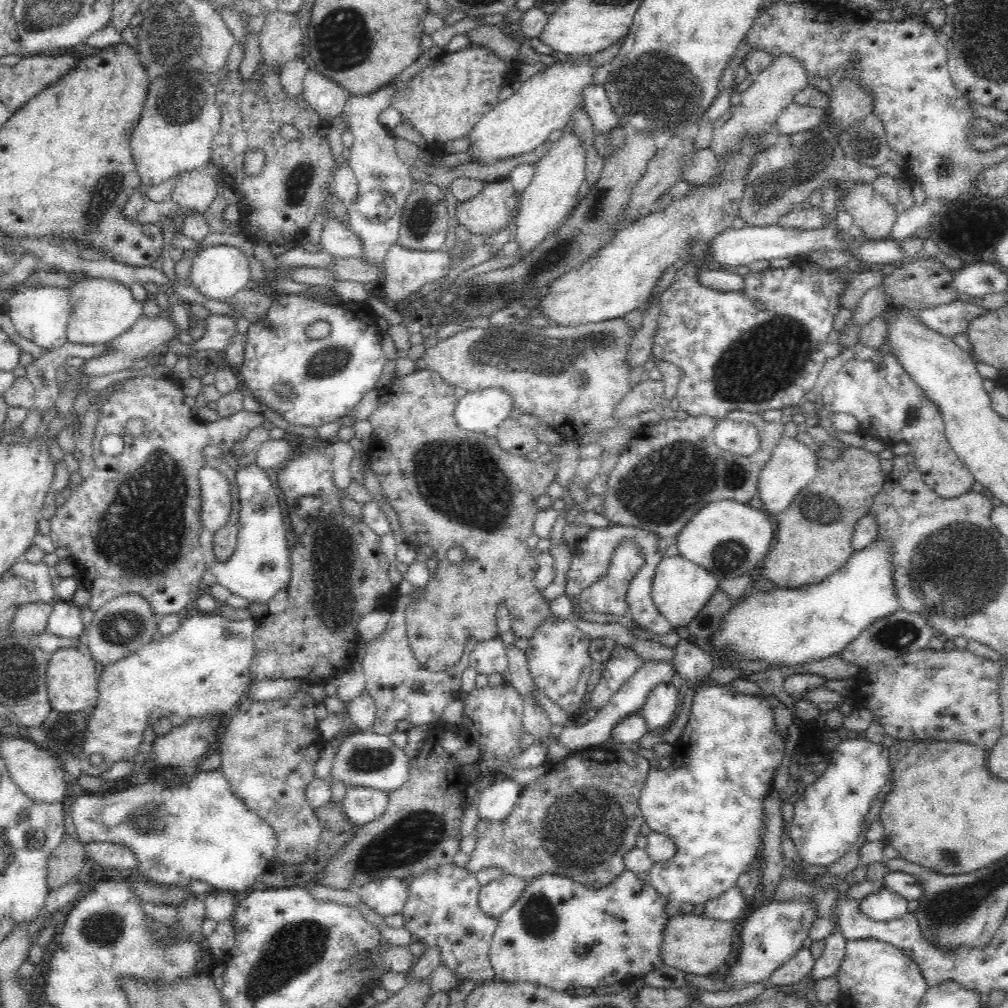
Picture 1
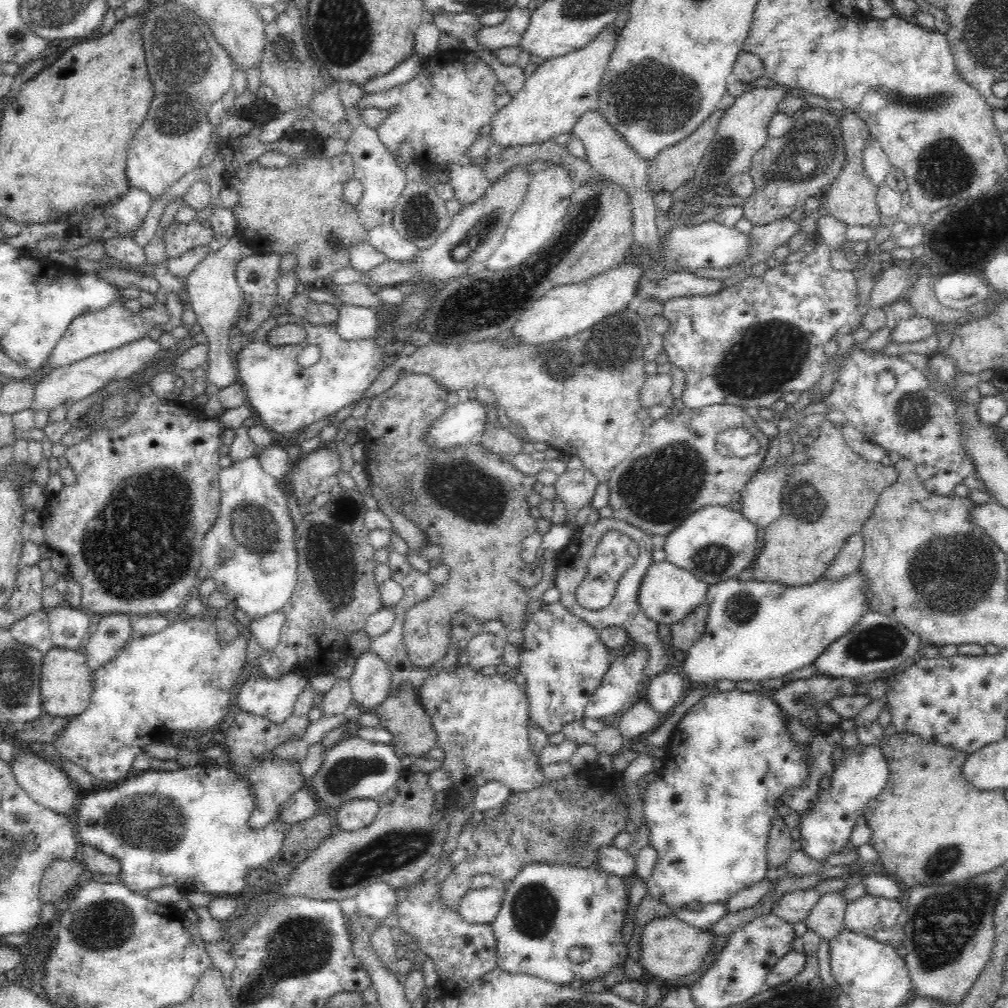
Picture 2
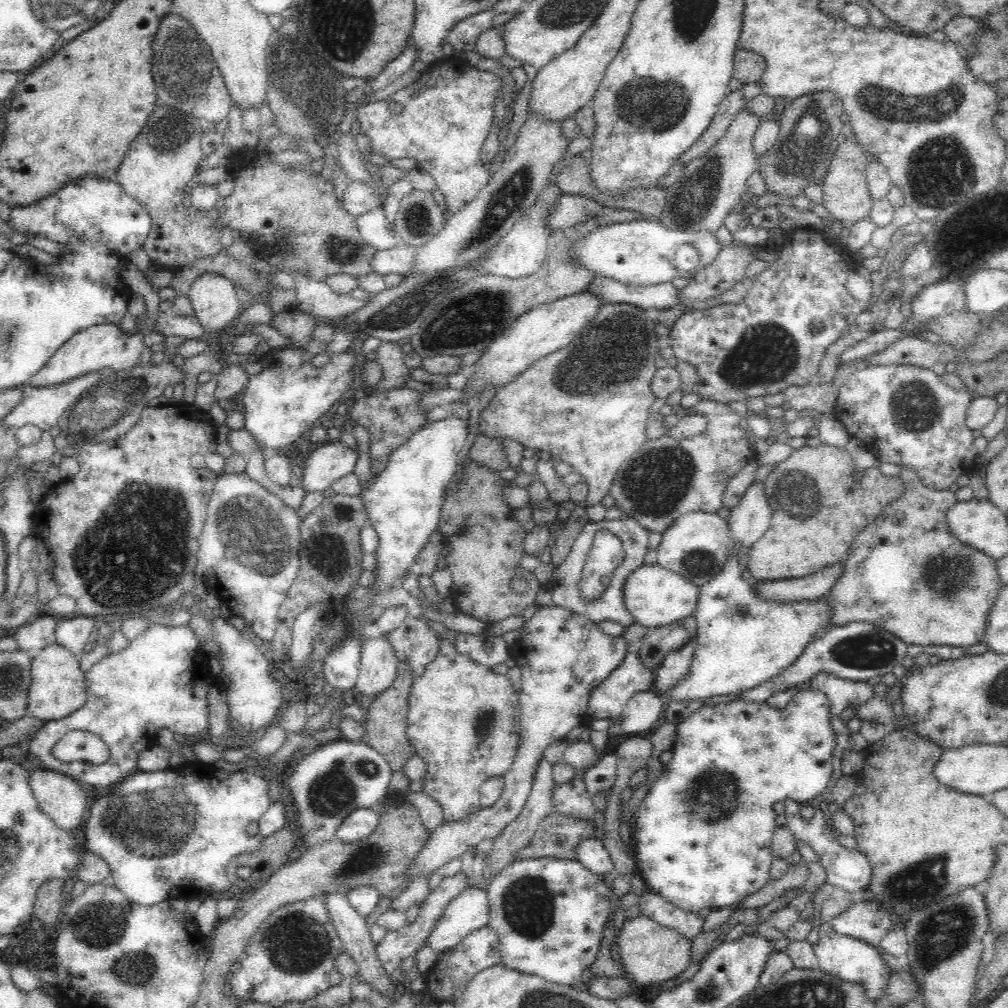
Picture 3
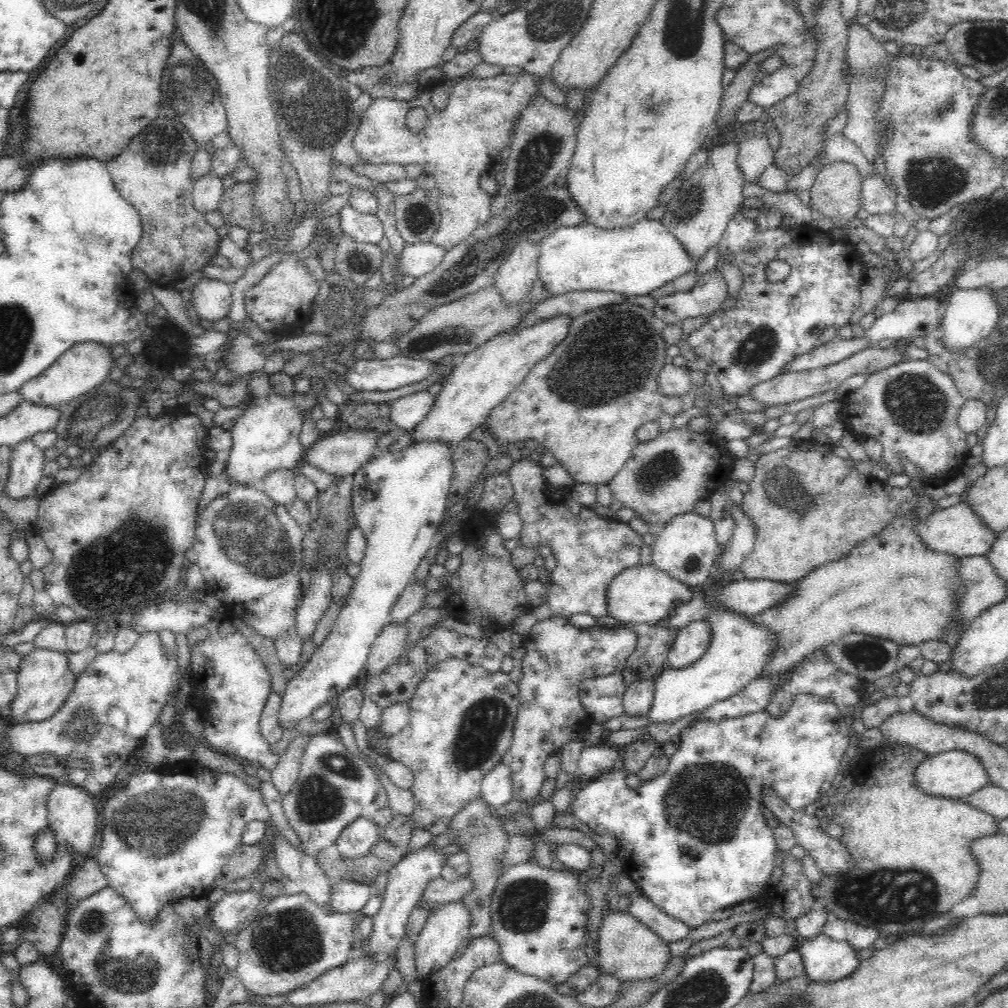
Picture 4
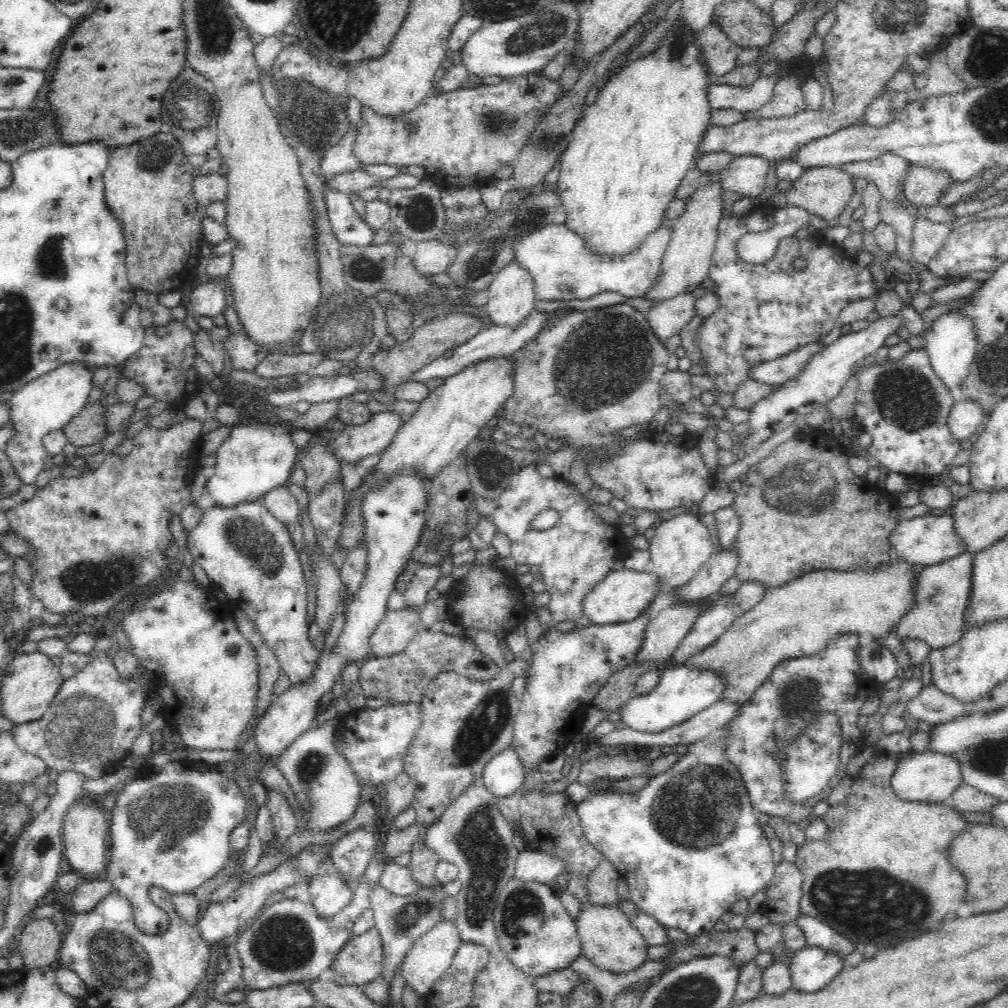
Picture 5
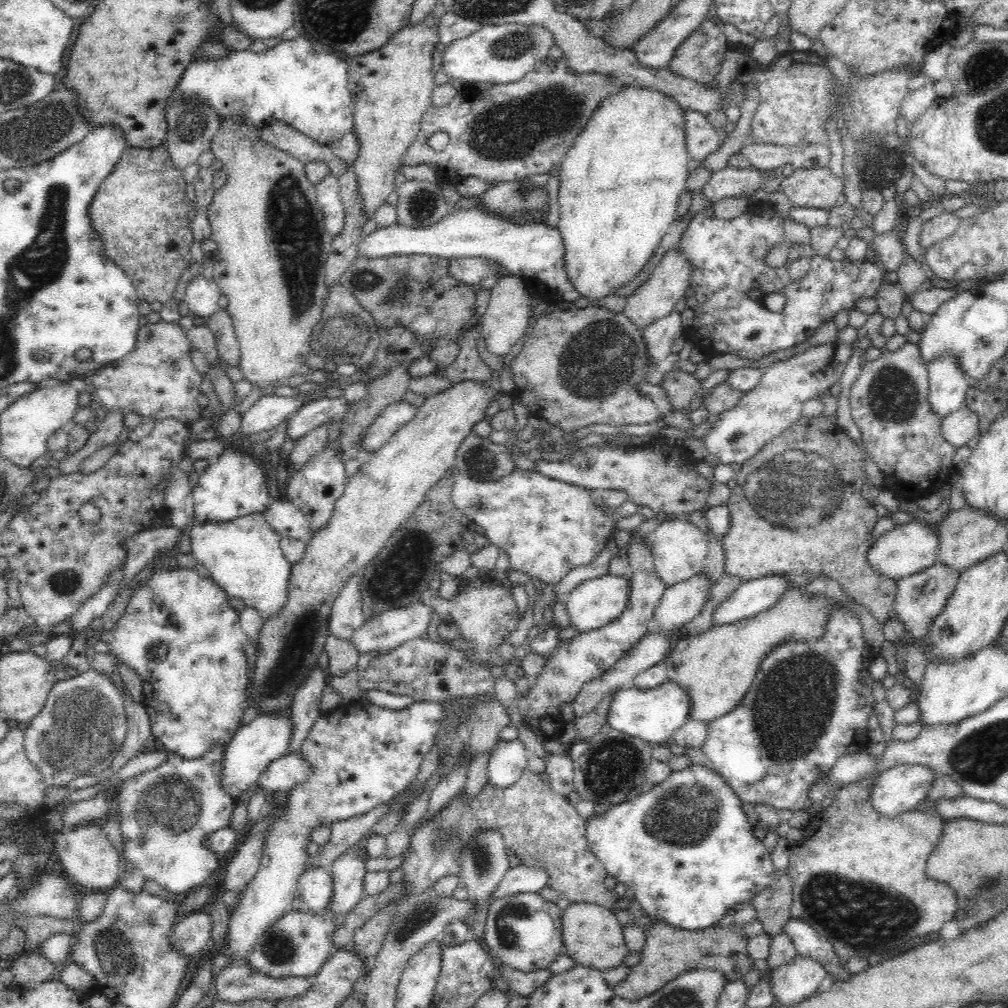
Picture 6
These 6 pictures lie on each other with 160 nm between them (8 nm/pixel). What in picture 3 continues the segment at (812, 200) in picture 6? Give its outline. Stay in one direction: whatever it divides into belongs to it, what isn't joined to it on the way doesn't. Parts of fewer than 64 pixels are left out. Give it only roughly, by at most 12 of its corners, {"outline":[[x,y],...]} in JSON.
{"outline":[[843,140],[820,180],[830,216],[854,224],[873,205],[867,158]]}

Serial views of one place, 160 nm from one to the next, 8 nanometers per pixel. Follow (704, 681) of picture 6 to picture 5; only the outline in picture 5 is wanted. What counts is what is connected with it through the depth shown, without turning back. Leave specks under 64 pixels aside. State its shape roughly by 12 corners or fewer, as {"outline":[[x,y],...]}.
{"outline":[[820,570],[679,666],[716,671],[742,705],[782,660],[837,635],[879,640],[920,570]]}

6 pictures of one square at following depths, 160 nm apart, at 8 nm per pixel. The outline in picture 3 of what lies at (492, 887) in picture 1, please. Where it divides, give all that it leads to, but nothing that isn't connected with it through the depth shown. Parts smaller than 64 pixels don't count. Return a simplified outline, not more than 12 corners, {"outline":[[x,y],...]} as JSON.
{"outline":[[466,887],[442,910],[427,946],[452,950],[488,924],[488,893]]}

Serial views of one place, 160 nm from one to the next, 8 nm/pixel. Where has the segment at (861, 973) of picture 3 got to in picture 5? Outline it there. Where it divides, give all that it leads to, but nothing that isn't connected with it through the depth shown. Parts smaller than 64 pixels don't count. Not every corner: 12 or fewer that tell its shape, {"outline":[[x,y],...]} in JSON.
{"outline":[[816,946],[787,956],[790,989],[822,990],[843,960]]}

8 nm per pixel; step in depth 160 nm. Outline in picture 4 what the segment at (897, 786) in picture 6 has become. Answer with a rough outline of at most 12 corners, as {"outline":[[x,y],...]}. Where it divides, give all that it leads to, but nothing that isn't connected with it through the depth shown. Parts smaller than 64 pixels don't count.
{"outline":[[962,750],[927,756],[914,770],[922,793],[963,800],[989,783]]}

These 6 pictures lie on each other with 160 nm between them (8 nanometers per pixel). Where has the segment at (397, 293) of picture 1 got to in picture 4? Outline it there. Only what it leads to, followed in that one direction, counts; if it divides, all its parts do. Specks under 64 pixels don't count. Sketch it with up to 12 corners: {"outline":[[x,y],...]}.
{"outline":[[346,203],[337,212],[342,236],[377,244],[384,228],[377,215]]}

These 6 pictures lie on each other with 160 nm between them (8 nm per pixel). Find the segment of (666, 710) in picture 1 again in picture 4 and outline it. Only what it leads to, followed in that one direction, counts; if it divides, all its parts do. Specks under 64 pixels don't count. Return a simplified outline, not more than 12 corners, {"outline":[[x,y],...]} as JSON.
{"outline":[[705,619],[678,631],[666,666],[693,665],[714,638]]}

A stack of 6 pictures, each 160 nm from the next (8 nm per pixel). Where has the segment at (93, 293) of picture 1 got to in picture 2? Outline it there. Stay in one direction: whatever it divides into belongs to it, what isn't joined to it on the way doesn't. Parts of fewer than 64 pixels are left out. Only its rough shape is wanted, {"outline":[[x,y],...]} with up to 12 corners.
{"outline":[[124,298],[75,318],[41,374],[116,350],[170,322],[161,303]]}

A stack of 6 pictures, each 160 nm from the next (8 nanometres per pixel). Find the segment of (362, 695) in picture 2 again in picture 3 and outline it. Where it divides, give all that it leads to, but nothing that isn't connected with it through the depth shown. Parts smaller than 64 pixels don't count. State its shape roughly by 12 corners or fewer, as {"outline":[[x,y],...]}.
{"outline":[[388,636],[366,639],[354,685],[378,695],[396,676]]}

